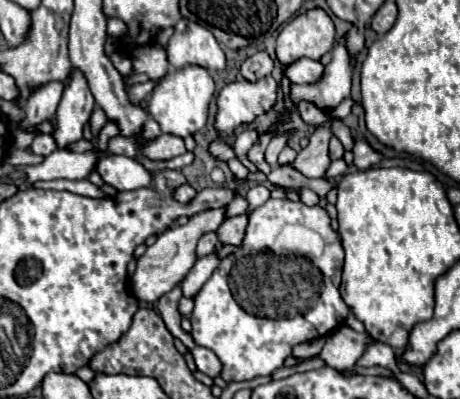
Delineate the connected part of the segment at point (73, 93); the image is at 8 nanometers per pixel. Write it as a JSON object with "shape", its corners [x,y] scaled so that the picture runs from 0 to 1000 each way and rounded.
{"shape":[[[157,173],[122,278],[126,313],[113,333],[126,373],[139,373],[143,363],[178,348],[178,323],[191,308],[204,263],[209,253],[191,223],[191,203],[183,203],[183,183],[174,183],[174,173]]]}

